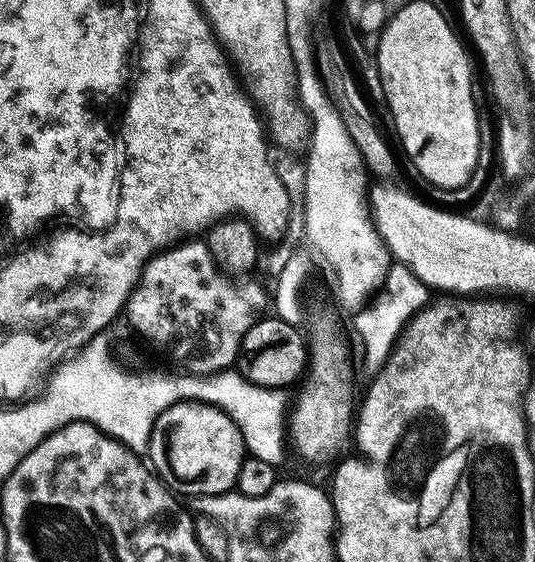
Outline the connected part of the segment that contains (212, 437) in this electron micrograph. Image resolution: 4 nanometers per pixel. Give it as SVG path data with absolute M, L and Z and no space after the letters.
M174 402L160 412L151 429L150 465L180 495L228 493L235 485L237 472L241 472L244 457L243 437L237 424L225 411L206 402Z

